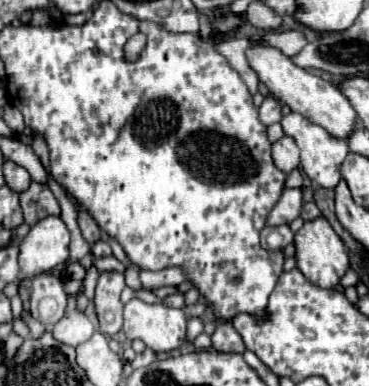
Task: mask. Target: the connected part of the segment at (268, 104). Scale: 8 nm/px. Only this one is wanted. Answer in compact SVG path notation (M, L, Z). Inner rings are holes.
M267 96L265 102L261 104L259 108L259 118L263 124L273 124L273 122L281 122L281 104L273 98L273 96Z

